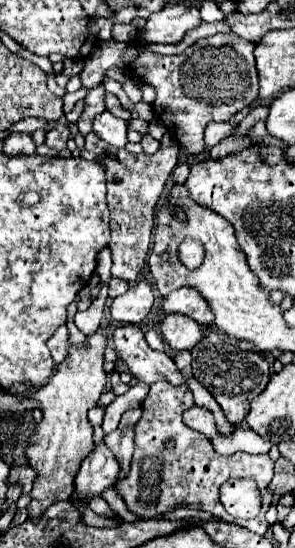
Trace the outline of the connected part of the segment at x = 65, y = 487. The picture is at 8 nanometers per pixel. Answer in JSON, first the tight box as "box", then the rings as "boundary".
{"box":[25,330,107,518],"boundary":[[[97,330],[85,344],[79,344],[71,350],[71,354],[57,366],[57,372],[45,386],[25,395],[29,400],[29,408],[25,411],[35,408],[43,410],[43,420],[37,424],[25,452],[29,466],[37,474],[33,480],[31,504],[27,506],[29,518],[37,518],[45,514],[51,504],[71,498],[77,468],[93,450],[93,424],[89,422],[87,412],[99,402],[99,396],[107,386],[107,374],[103,370],[103,350],[107,346],[107,334],[103,330]]]}

